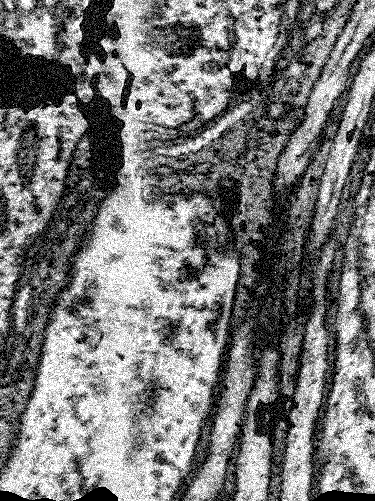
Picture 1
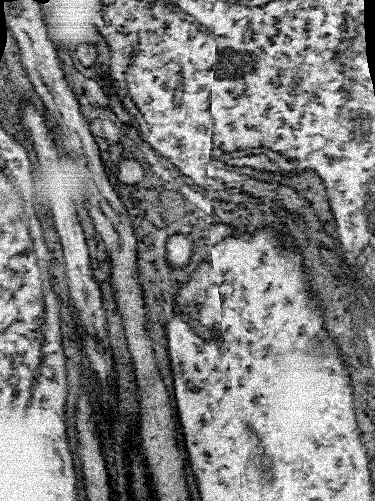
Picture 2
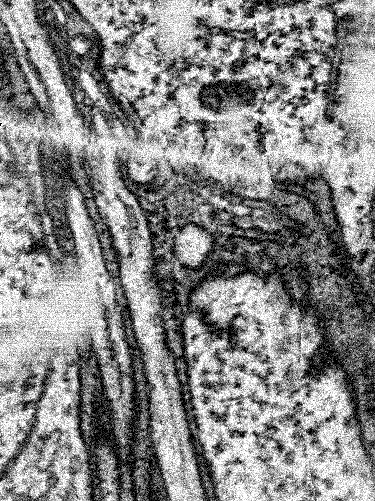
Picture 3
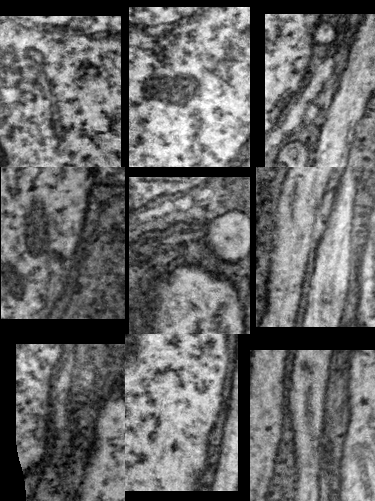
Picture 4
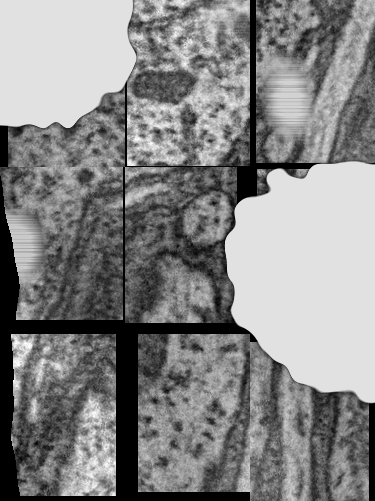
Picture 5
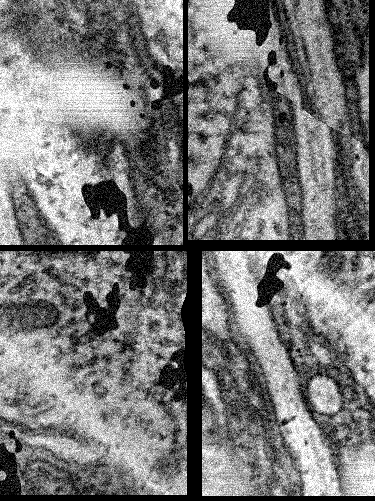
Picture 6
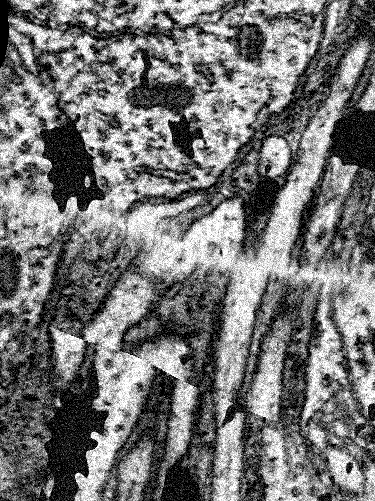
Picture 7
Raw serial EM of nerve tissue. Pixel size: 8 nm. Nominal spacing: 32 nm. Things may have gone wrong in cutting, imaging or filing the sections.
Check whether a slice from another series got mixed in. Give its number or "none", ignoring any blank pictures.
none

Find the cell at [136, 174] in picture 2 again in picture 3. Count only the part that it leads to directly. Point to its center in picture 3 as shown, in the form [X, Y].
[142, 167]

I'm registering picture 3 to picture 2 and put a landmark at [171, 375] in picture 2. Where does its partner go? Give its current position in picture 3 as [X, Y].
[182, 371]

